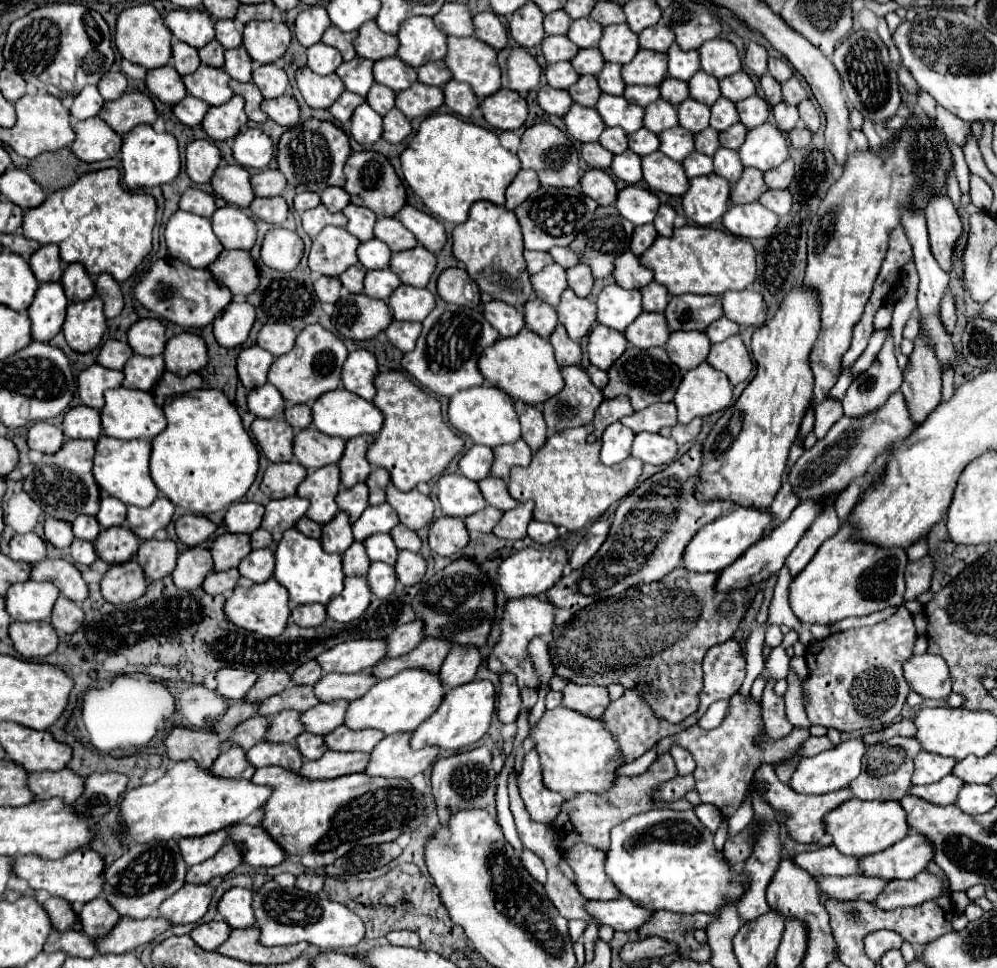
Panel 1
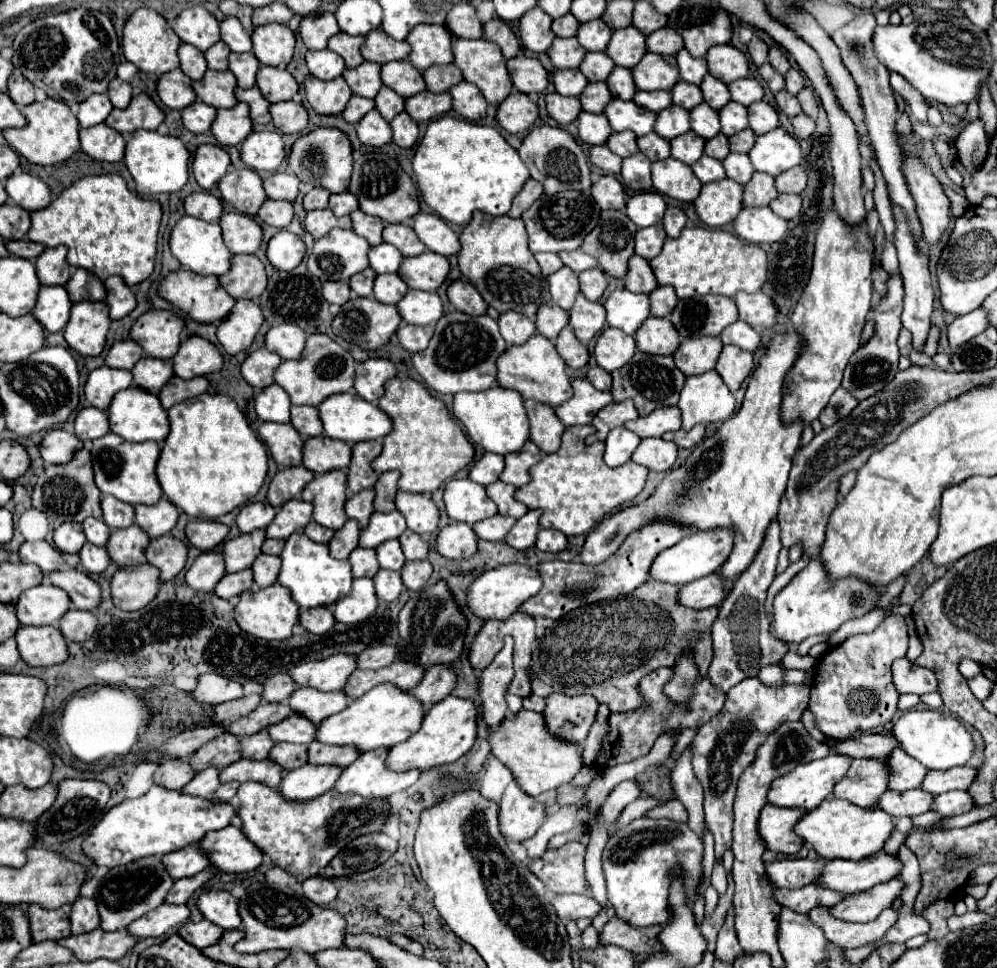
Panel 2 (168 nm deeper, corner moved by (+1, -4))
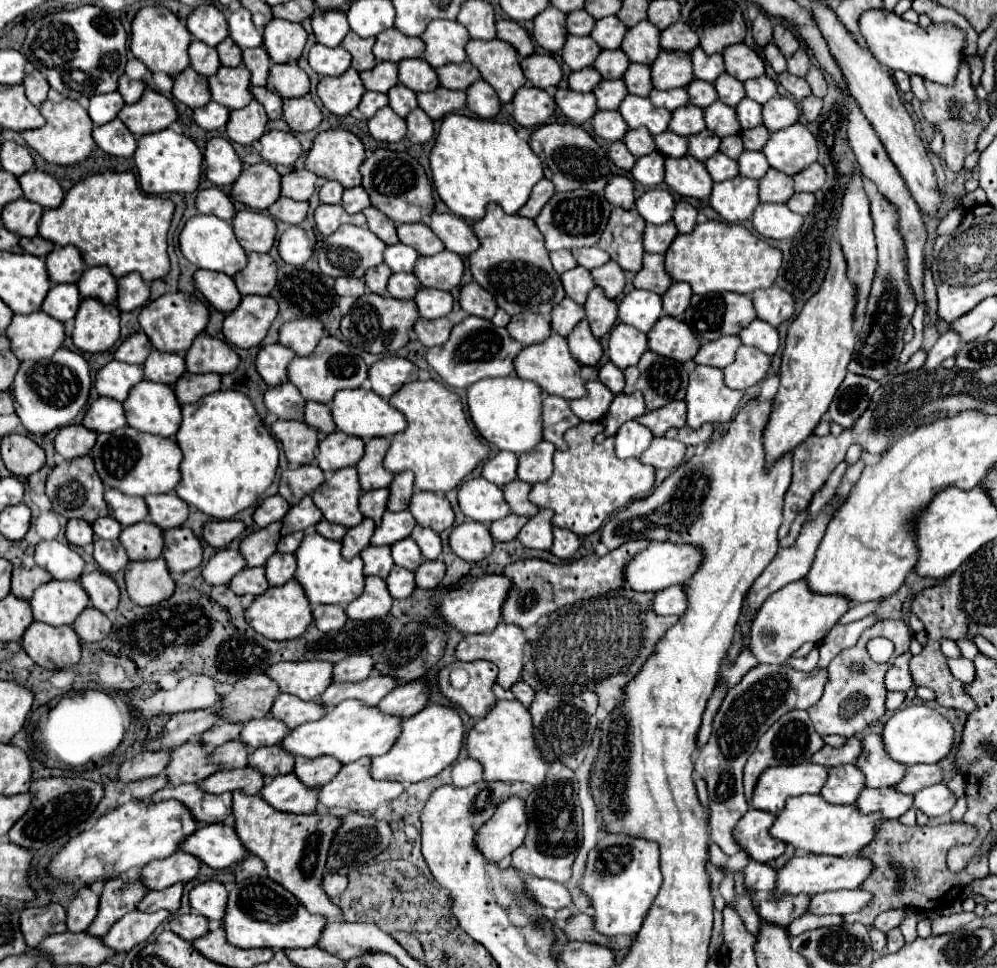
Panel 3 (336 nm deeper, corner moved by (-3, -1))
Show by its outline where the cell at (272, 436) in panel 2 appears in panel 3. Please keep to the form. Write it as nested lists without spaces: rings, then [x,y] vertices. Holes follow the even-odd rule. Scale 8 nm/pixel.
[[[276,420],[272,434],[280,440],[290,466],[312,464],[316,460],[318,432],[300,420]]]

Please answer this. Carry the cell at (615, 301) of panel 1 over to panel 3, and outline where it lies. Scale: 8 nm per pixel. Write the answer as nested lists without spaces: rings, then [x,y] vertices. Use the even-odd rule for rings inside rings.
[[[632,290],[618,304],[618,318],[640,332],[648,332],[662,316],[660,296],[650,290]]]

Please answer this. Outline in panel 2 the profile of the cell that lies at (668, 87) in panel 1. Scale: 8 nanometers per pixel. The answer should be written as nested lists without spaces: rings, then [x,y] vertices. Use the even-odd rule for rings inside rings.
[[[678,81],[674,87],[672,87],[672,101],[676,105],[680,103],[692,103],[692,105],[684,105],[684,109],[694,109],[696,105],[700,105],[704,101],[704,95],[700,91],[698,85],[690,85],[690,83],[684,83],[684,81]]]

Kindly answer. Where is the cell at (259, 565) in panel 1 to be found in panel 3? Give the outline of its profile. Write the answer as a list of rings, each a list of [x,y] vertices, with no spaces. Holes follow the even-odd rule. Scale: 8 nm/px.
[[[276,552],[266,562],[266,580],[270,586],[282,586],[292,578],[294,570],[296,570],[294,554]]]

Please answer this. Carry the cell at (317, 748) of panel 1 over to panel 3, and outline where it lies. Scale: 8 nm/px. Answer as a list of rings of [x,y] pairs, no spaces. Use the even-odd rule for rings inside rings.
[[[264,746],[260,750],[254,750],[248,758],[250,766],[264,772],[264,776],[278,776],[288,774],[294,770],[294,754],[286,752],[280,746]]]

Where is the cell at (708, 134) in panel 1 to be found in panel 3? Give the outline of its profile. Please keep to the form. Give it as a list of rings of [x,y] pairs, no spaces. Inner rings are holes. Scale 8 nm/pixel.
[[[738,134],[722,138],[722,144],[720,144],[720,152],[722,154],[730,156],[732,160],[736,160],[742,154],[742,150],[744,150],[744,146],[742,146],[742,138]]]

